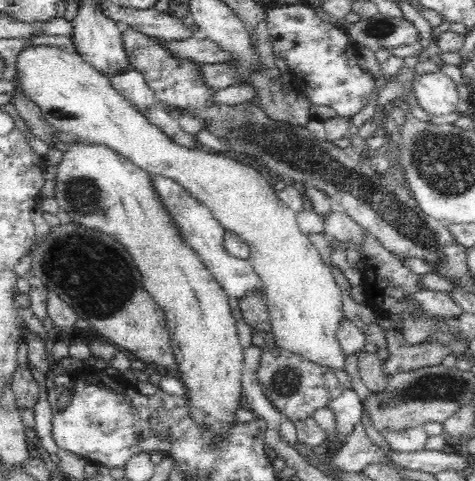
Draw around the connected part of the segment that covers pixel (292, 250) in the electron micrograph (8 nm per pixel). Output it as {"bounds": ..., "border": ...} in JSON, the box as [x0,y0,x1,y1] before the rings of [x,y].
{"bounds":[16,45,345,371],"border":[[[30,45],[16,57],[21,89],[32,96],[43,111],[45,120],[57,131],[66,132],[80,140],[108,145],[112,150],[128,158],[134,165],[151,175],[161,175],[176,180],[192,197],[200,200],[212,212],[212,216],[225,231],[239,235],[249,247],[248,263],[263,285],[271,331],[278,346],[302,354],[319,364],[328,364],[334,371],[345,367],[345,356],[341,354],[336,330],[343,314],[341,289],[324,264],[316,246],[300,230],[297,212],[280,200],[274,190],[256,168],[228,157],[226,153],[209,151],[202,146],[182,146],[168,137],[159,127],[150,123],[122,94],[112,88],[106,75],[86,63],[75,50],[56,49]]]}

